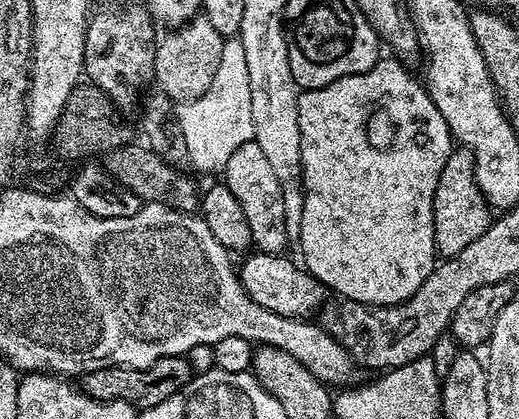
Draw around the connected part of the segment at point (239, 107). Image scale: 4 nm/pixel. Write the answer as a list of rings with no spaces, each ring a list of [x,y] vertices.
[[[238,39],[225,40],[222,59],[210,91],[193,101],[175,106],[176,119],[186,139],[186,151],[191,168],[204,173],[219,174],[226,167],[230,155],[242,147],[242,143],[254,138],[254,119],[250,115],[250,74],[246,72],[246,51]]]

